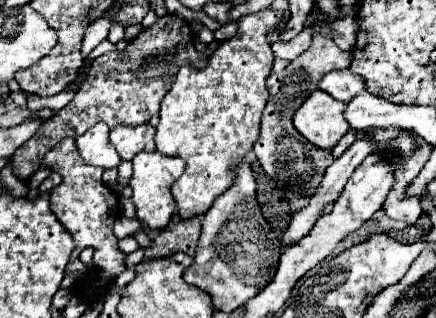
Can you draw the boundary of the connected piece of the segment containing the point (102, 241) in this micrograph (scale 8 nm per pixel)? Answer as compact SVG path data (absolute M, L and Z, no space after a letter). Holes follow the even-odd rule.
M72 137L62 139L54 149L50 149L44 159L42 167L48 167L50 171L56 171L62 175L62 183L50 191L50 209L56 215L56 219L66 227L66 231L72 235L76 249L72 251L70 263L66 265L66 275L76 277L76 275L86 275L88 267L98 267L90 275L86 283L82 283L82 295L84 299L94 299L98 295L104 295L108 289L108 283L112 283L122 271L126 271L126 255L118 249L118 239L112 233L112 223L116 215L120 215L120 201L114 191L110 191L104 181L102 181L102 167L92 167L80 163L80 157L76 155L76 145ZM84 247L94 249L92 265L84 265L78 261L78 255Z

